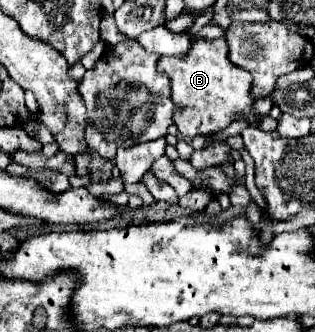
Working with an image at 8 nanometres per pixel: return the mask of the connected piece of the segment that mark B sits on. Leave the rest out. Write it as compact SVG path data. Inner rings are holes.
M223 38L207 42L207 40L193 40L191 52L183 58L169 58L163 56L159 60L159 72L165 72L171 78L171 86L173 86L173 102L179 108L179 112L175 114L175 126L179 128L179 132L187 138L195 138L197 134L201 136L211 136L217 132L223 132L231 122L235 120L247 120L251 126L259 124L259 114L253 110L253 98L251 98L251 76L243 70L237 68L235 64L229 62L227 58L227 44Z

